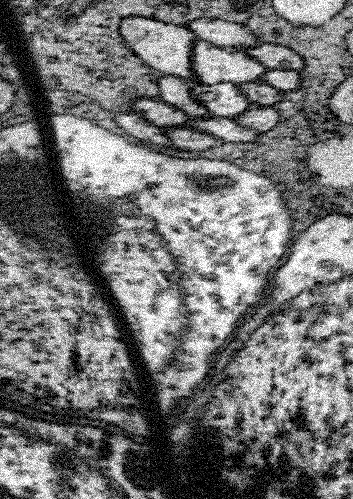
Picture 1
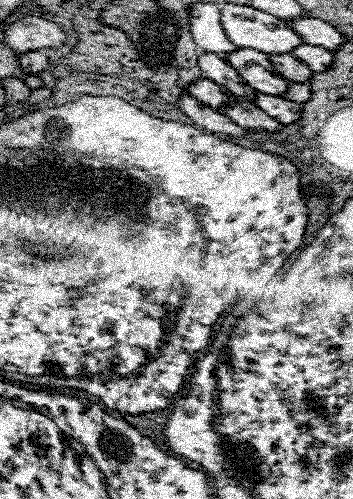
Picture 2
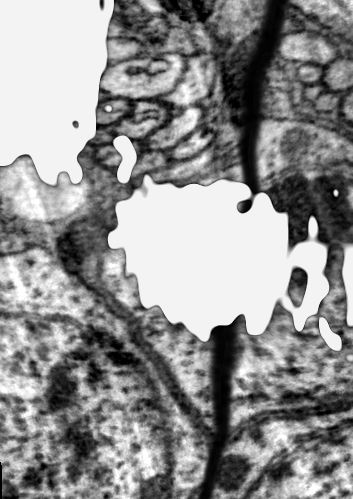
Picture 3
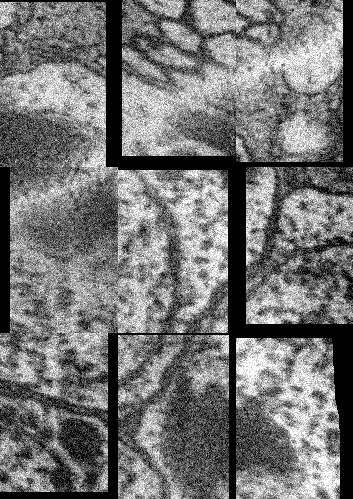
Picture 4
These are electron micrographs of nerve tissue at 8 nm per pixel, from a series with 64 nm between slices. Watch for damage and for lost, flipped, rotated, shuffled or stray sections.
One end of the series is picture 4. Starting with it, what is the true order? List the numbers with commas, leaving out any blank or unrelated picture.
4, 1, 2, 3

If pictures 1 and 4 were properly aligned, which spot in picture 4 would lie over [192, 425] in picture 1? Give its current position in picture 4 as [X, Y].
[176, 387]

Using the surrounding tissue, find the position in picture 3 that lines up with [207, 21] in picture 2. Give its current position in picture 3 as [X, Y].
[203, 64]

